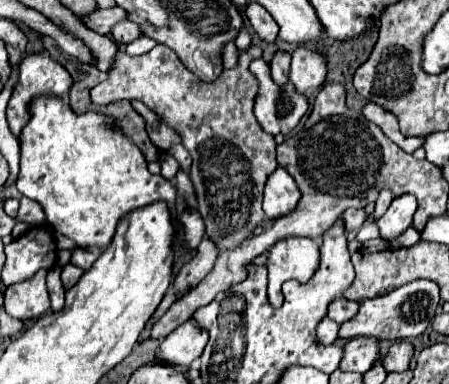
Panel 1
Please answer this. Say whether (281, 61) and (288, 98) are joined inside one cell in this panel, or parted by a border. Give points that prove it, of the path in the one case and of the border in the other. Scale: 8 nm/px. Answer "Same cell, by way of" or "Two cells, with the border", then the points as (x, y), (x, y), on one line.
Two cells, with the border (270, 63), (270, 75), (273, 79), (273, 82), (278, 87), (285, 87), (285, 84), (288, 84), (290, 81)

